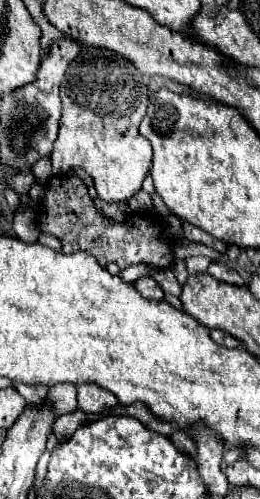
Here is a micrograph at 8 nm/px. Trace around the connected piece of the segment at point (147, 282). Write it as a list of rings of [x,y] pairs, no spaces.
[[[143,276],[143,278],[139,278],[133,286],[137,288],[137,292],[139,292],[143,298],[163,300],[163,290],[157,286],[157,282],[155,282],[151,276]]]

